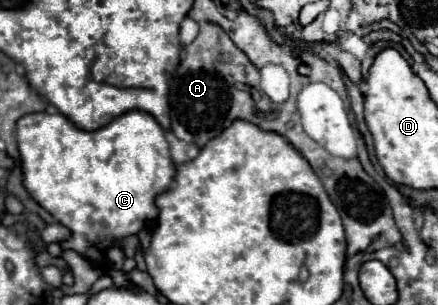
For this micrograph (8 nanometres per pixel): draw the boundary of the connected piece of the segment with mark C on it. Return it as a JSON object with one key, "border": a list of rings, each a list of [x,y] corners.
{"border":[[[128,111],[122,117],[116,117],[110,125],[98,131],[82,131],[74,127],[64,115],[24,115],[16,125],[18,151],[22,159],[22,177],[24,187],[30,197],[44,207],[60,225],[68,227],[70,237],[60,241],[62,251],[72,249],[88,261],[104,269],[108,265],[106,251],[130,235],[138,235],[146,221],[158,217],[156,197],[164,193],[174,179],[174,161],[170,157],[170,145],[164,137],[164,129],[156,119],[142,111]]]}

